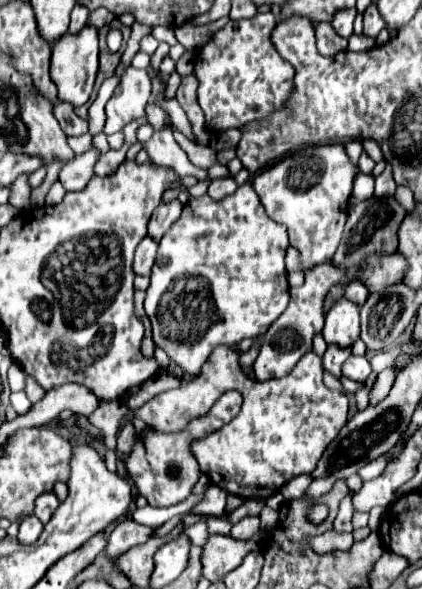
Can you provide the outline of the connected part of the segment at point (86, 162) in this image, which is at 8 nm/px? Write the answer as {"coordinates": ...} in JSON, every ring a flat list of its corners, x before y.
{"coordinates":[[88,150,86,154,76,156,72,164,68,162,68,166,64,166,60,170,62,186,66,190,82,190,88,184,88,180,92,178,92,174,94,174,92,168,94,168,98,158,100,158,98,150]]}

